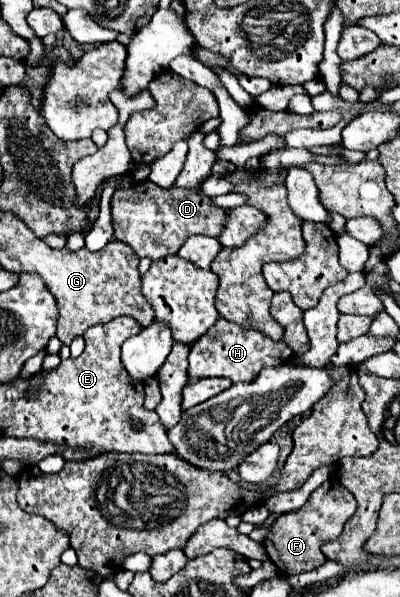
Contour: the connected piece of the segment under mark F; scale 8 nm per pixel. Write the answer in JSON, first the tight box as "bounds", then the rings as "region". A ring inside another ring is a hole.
{"bounds":[263,480,355,574],"region":[[[327,480],[309,496],[309,500],[293,512],[281,514],[267,534],[263,542],[267,556],[271,556],[273,564],[281,574],[301,574],[313,568],[319,568],[325,562],[321,546],[343,532],[343,524],[355,514],[355,498],[343,488],[337,480]]]}

